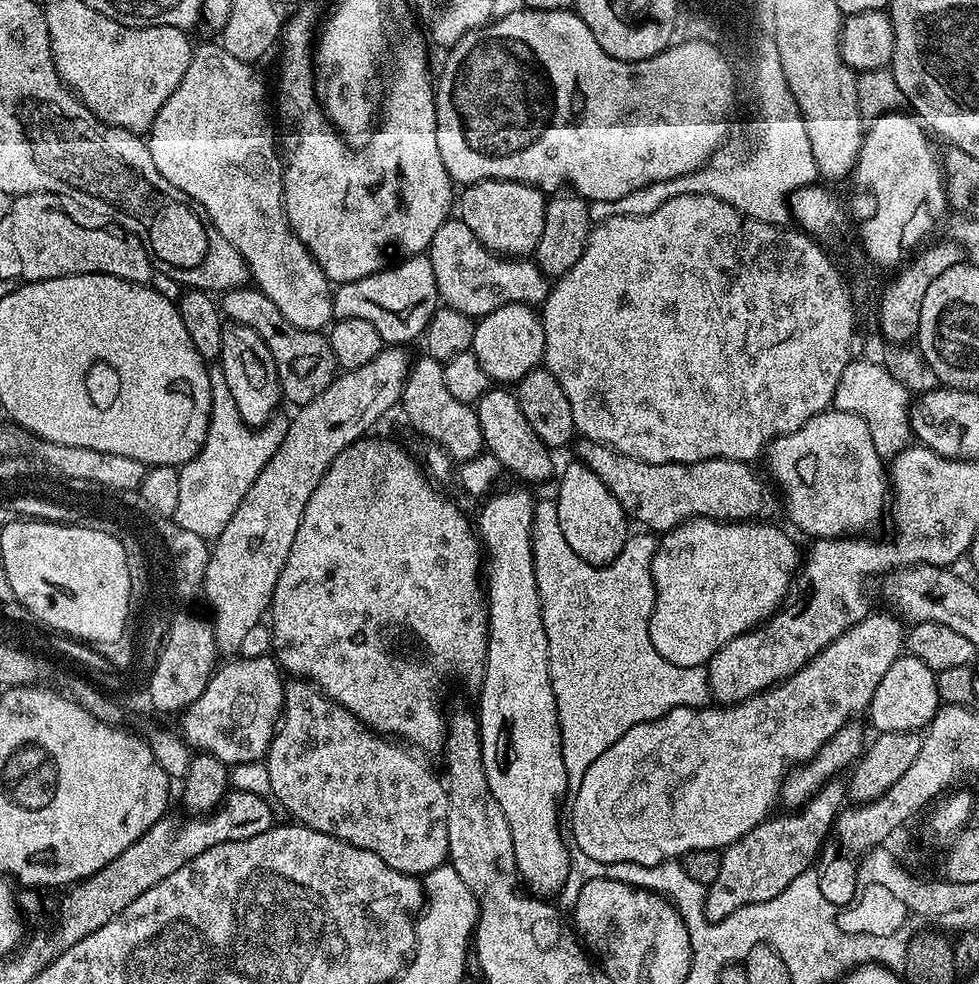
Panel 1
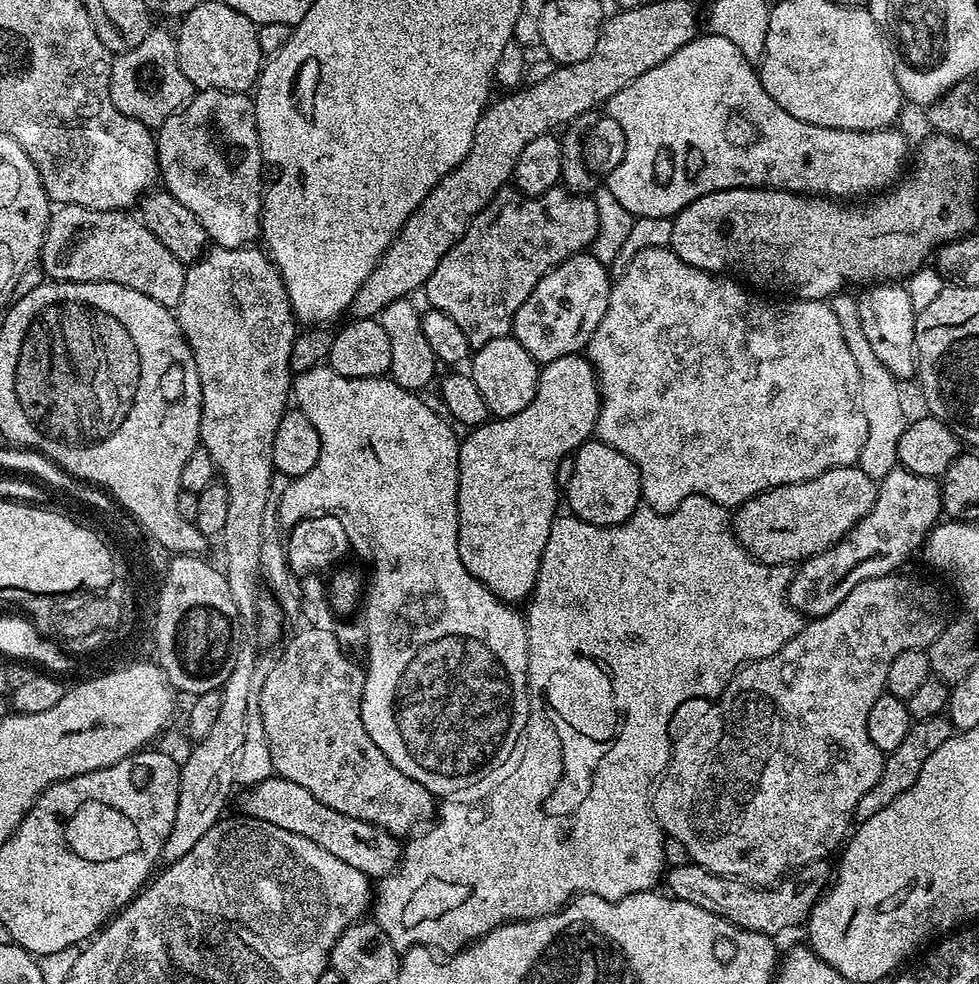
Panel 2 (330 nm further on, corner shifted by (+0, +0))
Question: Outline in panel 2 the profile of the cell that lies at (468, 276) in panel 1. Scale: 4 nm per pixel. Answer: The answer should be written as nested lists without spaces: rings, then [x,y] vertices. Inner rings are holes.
[[[587,251],[566,258],[556,268],[551,268],[534,286],[530,298],[518,306],[518,314],[514,314],[511,335],[524,347],[526,354],[534,358],[536,363],[543,366],[554,362],[554,358],[566,358],[583,353],[588,347],[594,330],[598,330],[598,322],[602,322],[602,314],[606,314],[606,306],[610,298],[612,280],[608,276],[609,269],[598,258]]]

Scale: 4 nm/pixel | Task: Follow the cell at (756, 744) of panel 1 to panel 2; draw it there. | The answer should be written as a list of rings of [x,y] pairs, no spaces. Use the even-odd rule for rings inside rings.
[[[904,574],[891,576],[879,576],[858,582],[846,598],[830,614],[809,619],[803,630],[782,650],[778,650],[770,658],[753,660],[744,665],[728,687],[720,693],[718,702],[707,700],[687,700],[678,706],[673,714],[668,727],[668,735],[672,738],[672,756],[668,760],[668,766],[664,769],[663,776],[655,785],[650,796],[652,814],[660,824],[661,829],[667,835],[678,838],[682,846],[686,846],[688,859],[691,863],[702,866],[719,876],[729,876],[735,880],[745,880],[753,886],[772,886],[785,879],[797,868],[805,868],[807,864],[813,864],[815,860],[823,860],[831,857],[831,852],[841,847],[849,835],[854,824],[856,807],[858,802],[878,782],[878,778],[884,773],[885,753],[870,742],[870,734],[866,730],[866,718],[870,718],[870,706],[878,702],[880,696],[886,692],[886,670],[902,650],[914,650],[915,648],[927,649],[929,644],[938,638],[941,628],[946,623],[944,617],[944,604],[940,601],[940,592],[923,584],[920,580],[907,580]]]

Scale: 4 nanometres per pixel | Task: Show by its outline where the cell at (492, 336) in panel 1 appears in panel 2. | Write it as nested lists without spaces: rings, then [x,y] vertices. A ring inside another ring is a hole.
[[[509,334],[502,338],[494,338],[494,342],[486,342],[486,346],[475,349],[470,356],[470,375],[474,386],[486,398],[486,406],[493,417],[513,416],[518,410],[526,410],[536,397],[536,387],[540,377],[541,365],[536,363],[524,347]]]

